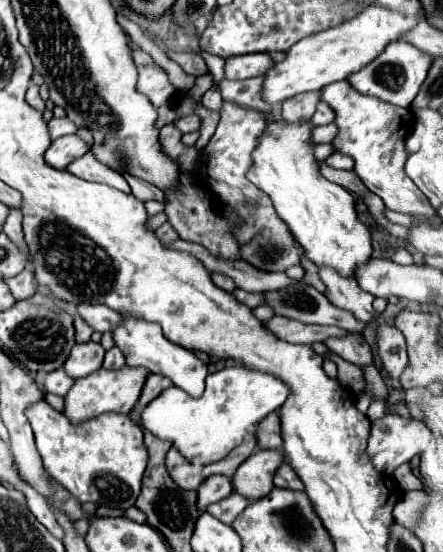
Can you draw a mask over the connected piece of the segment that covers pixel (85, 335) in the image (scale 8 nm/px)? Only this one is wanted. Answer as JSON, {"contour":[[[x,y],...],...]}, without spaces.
{"contour":[[[77,312],[73,314],[73,318],[75,318],[75,330],[77,330],[75,338],[77,338],[77,342],[79,342],[79,344],[81,344],[81,342],[87,342],[87,340],[91,338],[93,330],[87,326],[87,322],[83,322],[83,318],[79,318]]]}

